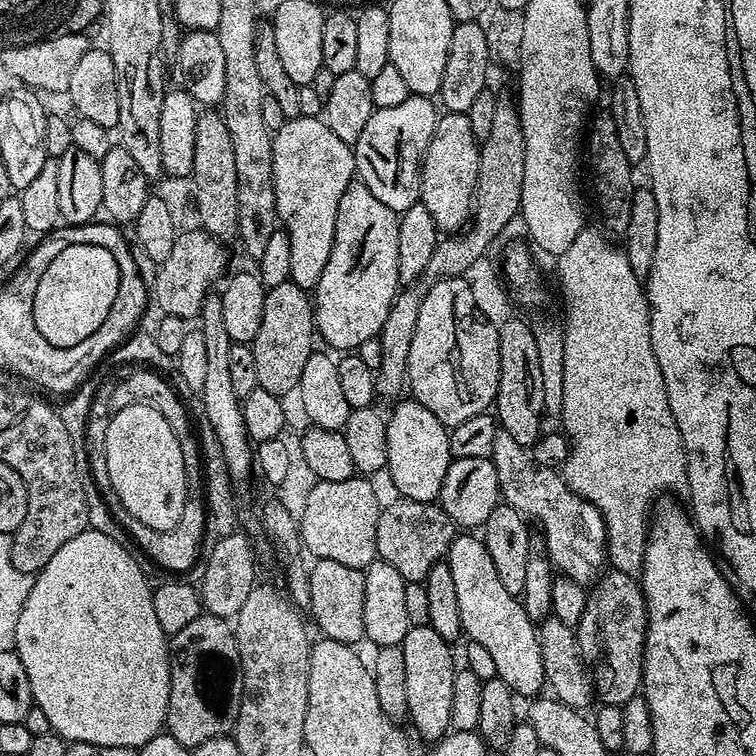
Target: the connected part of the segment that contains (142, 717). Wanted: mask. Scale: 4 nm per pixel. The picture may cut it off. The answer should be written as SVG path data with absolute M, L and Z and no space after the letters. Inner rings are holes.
M85 530L66 546L61 546L54 553L54 558L46 562L42 571L35 573L32 589L22 606L22 614L18 614L16 642L14 650L18 658L22 658L22 666L26 666L26 678L30 678L30 690L35 707L46 714L52 731L72 744L93 744L94 746L126 746L139 749L150 738L161 735L165 731L168 719L168 703L170 702L170 662L168 661L169 637L165 636L158 622L158 614L154 614L153 585L148 585L144 572L138 561L132 557L129 549L118 546L114 538L106 538L106 534Z

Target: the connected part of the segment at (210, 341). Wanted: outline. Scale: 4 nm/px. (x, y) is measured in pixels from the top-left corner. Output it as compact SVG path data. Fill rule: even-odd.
M209 293L200 307L198 331L206 341L206 383L198 393L198 400L204 403L204 416L212 427L211 435L222 446L224 461L228 467L230 478L234 482L244 480L254 472L254 445L248 439L246 426L242 422L240 409L241 397L234 394L230 379L230 346L233 344L230 334L226 334L226 326L222 319L222 298L217 293Z

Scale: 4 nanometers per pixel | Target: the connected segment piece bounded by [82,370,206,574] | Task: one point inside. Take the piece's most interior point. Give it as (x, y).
(176, 554)

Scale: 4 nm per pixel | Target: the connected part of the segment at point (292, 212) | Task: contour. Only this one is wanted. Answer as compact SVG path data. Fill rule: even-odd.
M296 116L293 120L285 120L284 125L272 134L272 153L274 154L274 198L276 199L276 218L282 230L290 238L290 281L302 289L315 289L318 278L322 278L322 270L326 270L326 262L330 259L330 246L334 246L334 224L338 222L338 202L342 202L342 194L346 194L346 186L350 186L356 176L356 154L353 145L342 142L334 130L324 123L323 119L314 116Z

